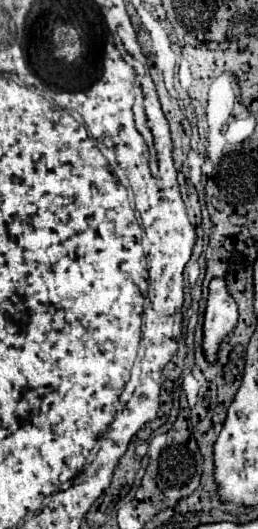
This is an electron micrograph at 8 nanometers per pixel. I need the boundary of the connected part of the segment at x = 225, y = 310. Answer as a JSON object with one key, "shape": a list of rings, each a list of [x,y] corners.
{"shape":[[[214,278],[208,286],[208,300],[204,312],[204,356],[208,362],[216,362],[220,342],[236,328],[238,306],[228,292],[226,278]]]}

